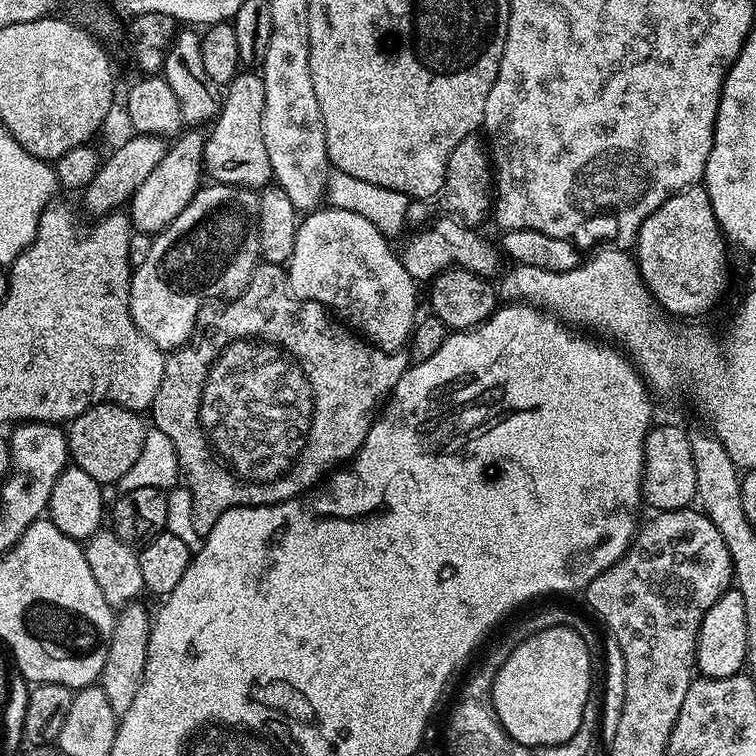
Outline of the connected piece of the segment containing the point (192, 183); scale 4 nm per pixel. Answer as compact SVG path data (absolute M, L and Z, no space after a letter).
M190 128L177 137L174 142L177 142L176 144L169 145L167 154L163 156L161 162L158 162L153 173L142 182L142 186L138 188L129 203L128 213L137 231L155 235L192 201L194 194L202 186L205 139L204 132L196 136L196 128Z

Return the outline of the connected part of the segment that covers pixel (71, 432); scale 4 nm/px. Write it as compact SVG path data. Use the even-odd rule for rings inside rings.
M96 404L86 409L66 428L71 463L86 470L101 486L115 485L142 453L146 424L140 420L143 419L137 413L117 404Z

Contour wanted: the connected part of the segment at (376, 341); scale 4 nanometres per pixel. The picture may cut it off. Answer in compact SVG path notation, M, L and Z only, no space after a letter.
M321 206L307 213L300 221L298 234L294 238L294 254L290 254L286 265L287 288L300 300L323 304L337 317L347 321L369 344L387 352L399 352L411 341L412 329L418 319L418 284L410 278L410 274L406 274L406 266L402 266L397 249L388 244L391 244L389 237L381 234L374 222L362 218L362 214Z

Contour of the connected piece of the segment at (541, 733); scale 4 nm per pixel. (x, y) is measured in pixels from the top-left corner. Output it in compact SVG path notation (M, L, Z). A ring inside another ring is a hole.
M565 624L528 636L506 658L492 683L494 710L510 738L527 748L550 747L574 737L594 685L594 652Z

